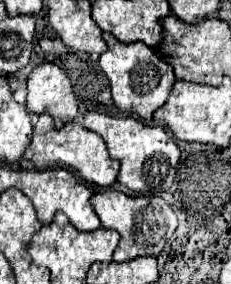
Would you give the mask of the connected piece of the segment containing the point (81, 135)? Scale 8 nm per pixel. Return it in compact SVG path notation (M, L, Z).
M42 114L38 118L28 150L32 152L32 162L34 162L36 168L68 166L74 172L78 172L82 180L86 180L90 184L96 184L96 186L102 186L102 188L108 188L108 186L112 186L116 182L116 174L118 174L118 168L120 168L120 164L108 156L106 144L98 134L82 128L76 122L66 124L64 128L56 130L52 126L50 116L46 116L46 114Z

